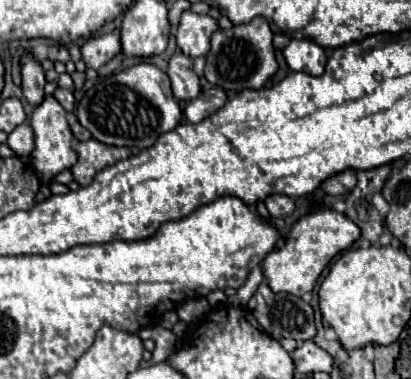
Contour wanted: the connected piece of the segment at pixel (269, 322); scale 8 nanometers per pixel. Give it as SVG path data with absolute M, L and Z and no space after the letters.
M262 282L256 290L256 294L250 298L248 302L250 312L254 314L254 318L260 322L260 326L276 340L280 338L294 338L296 342L304 342L304 340L312 340L316 334L314 328L314 310L310 304L306 304L302 298L288 294L288 292L272 292L268 282Z

